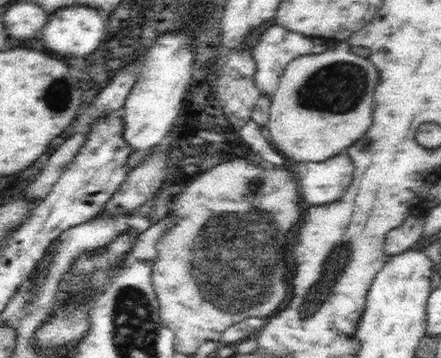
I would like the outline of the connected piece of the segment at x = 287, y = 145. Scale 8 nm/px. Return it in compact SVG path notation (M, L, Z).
M341 41L333 48L321 48L313 54L295 58L285 68L279 86L271 96L266 133L275 150L295 158L293 162L325 162L345 152L371 126L375 105L373 93L379 73L368 57L355 55L350 48L350 44Z

